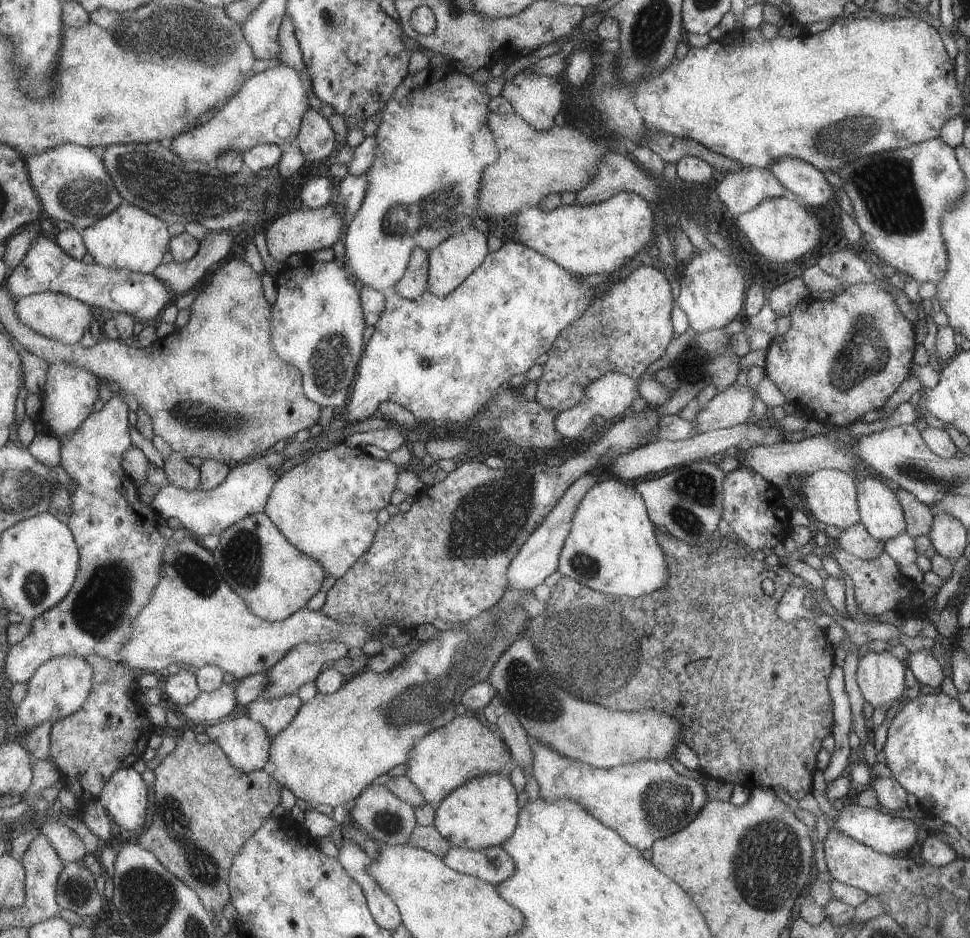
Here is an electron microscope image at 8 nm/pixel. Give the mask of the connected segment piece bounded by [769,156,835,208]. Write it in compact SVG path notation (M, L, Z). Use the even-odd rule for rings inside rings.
M779 157L770 164L769 170L804 207L824 206L835 195L835 189L827 183L822 172L807 161Z

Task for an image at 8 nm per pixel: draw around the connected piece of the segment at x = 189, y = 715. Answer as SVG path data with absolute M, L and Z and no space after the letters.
M226 678L215 690L200 692L190 705L177 705L180 708L178 715L186 717L187 725L212 724L223 716L230 715L236 705L234 686L236 679Z

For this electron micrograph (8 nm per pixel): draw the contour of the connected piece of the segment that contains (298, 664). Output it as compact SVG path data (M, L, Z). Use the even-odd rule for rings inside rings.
M299 643L291 648L283 658L279 659L268 671L264 673L266 677L266 685L262 688L258 697L265 699L279 699L285 695L297 694L299 686L307 682L314 681L316 676L320 674L321 666L325 662L334 662L343 657L349 646L343 643L321 643L307 644Z

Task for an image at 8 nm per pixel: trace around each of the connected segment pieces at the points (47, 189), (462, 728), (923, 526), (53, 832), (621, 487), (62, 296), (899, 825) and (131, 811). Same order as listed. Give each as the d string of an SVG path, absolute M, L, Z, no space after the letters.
M67 143L42 155L28 156L25 159L33 186L51 222L64 220L75 229L84 231L125 202L109 174L102 151L93 147Z
M457 715L451 719L443 727L434 728L419 739L413 748L410 749L407 764L407 772L405 776L419 789L424 802L436 805L440 800L443 800L451 791L460 787L468 780L476 779L478 776L486 773L495 773L496 775L509 776L509 771L513 760L511 753L508 751L504 741L499 735L494 732L492 727L484 725L482 718L479 715Z
M898 488L895 493L904 511L906 522L905 532L911 538L927 535L932 526L933 517L928 506L918 501L916 496L913 496L913 493L901 488Z
M59 817L54 823L46 822L39 825L39 829L49 837L52 845L66 863L78 863L87 856L85 842L79 838L75 830L60 823Z
M621 479L599 481L585 492L574 510L556 570L606 595L637 598L651 594L665 586L669 572L654 527L640 493Z
M47 291L35 293L17 300L18 315L22 323L28 324L37 332L49 338L74 345L83 338L85 330L91 328L93 320L93 308L85 301L77 300L77 297L69 296L65 293Z
M855 802L845 806L838 813L837 822L828 820L829 827L853 837L853 840L859 841L861 844L869 845L878 853L901 855L907 848L916 847L917 825L915 821L892 816L887 811L863 808Z
M138 766L115 771L99 799L114 822L125 830L144 829L149 821L149 790Z

